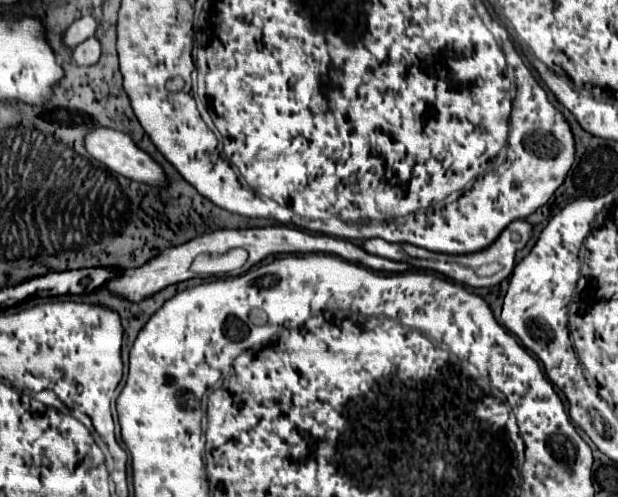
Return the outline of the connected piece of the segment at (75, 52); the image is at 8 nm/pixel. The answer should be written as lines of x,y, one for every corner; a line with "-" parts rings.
90,37
72,49
72,61
76,65
94,65
98,59
100,59
100,43
96,37

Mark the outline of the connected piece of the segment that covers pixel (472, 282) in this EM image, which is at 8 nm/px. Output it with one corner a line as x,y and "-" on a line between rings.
518,219
508,225
508,229
502,231
502,235
484,251
480,253
470,253
470,255
446,255
446,253
432,253
428,249
416,247
416,245
398,245
398,243
388,243
382,239
368,239
364,241
364,249
368,253
374,253
378,257
390,257
392,261
406,261
414,269
428,269
428,271
438,271
458,283
466,283
470,287
492,287
504,281
512,269
514,269
514,257
518,249
524,249
528,239
532,235
532,225
524,219

